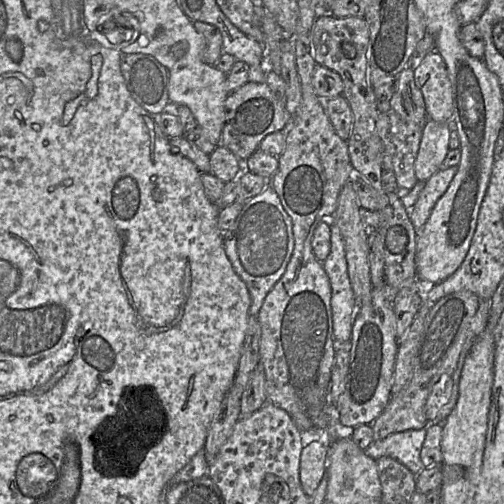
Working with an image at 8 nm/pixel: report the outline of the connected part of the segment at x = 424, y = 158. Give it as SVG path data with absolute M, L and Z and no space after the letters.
M427 119L414 163L417 181L426 181L442 167L449 149L451 124Z

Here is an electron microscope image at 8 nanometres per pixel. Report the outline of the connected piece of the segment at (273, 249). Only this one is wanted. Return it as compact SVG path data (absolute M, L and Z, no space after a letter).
M269 185L260 194L247 200L232 226L222 231L222 237L225 253L235 273L248 288L251 297L249 316L257 316L266 295L285 272L294 249L292 221L275 190Z

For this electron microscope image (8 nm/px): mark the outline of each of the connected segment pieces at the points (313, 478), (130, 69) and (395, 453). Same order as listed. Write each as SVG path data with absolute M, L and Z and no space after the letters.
M306 440L300 455L299 480L304 493L313 496L327 467L328 445L316 440Z
M121 53L120 69L133 99L153 115L168 104L168 71L153 56Z
M426 428L396 432L382 440L373 441L364 452L374 460L382 456L391 457L415 475L424 468L420 460L420 451L426 432Z

